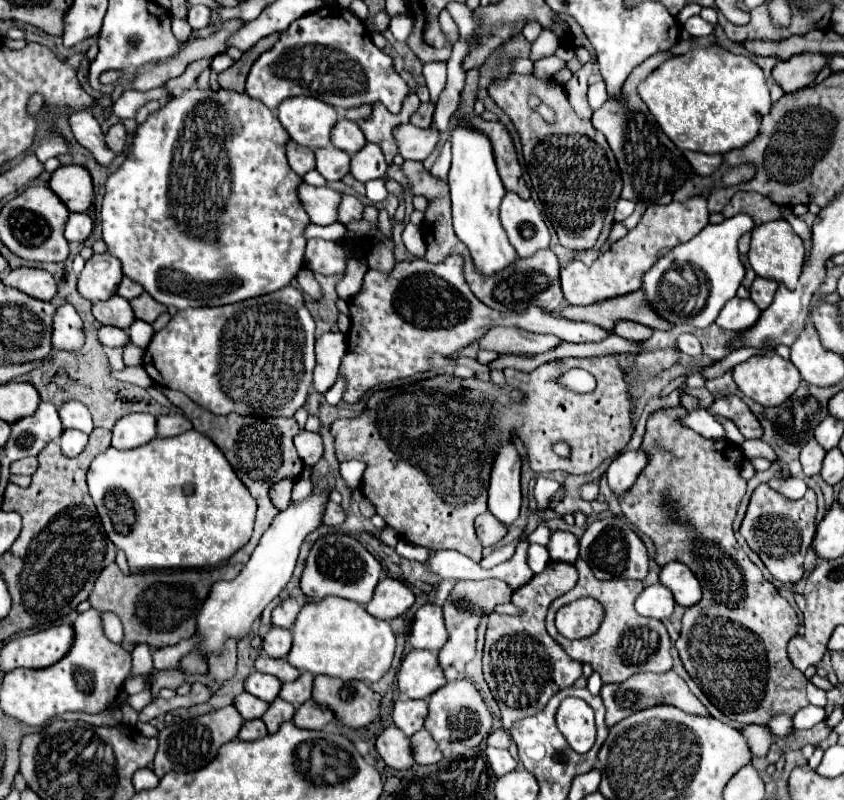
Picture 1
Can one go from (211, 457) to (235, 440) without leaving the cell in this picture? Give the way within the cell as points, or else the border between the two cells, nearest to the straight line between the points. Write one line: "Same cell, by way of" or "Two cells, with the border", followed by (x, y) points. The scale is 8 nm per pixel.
Two cells, with the border (192, 429), (202, 432), (208, 439), (212, 440), (212, 443), (215, 443), (215, 446), (225, 455), (228, 463), (234, 468), (236, 475), (243, 484)

